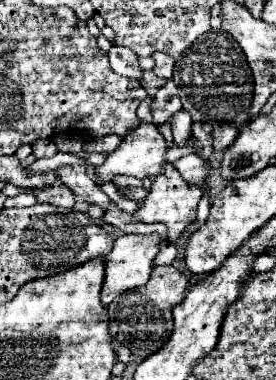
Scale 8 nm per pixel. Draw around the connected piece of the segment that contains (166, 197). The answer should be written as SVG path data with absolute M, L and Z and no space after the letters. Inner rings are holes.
M166 163L162 167L162 173L152 181L152 189L144 205L136 209L134 217L144 223L164 223L168 227L168 241L174 243L192 223L192 213L196 211L196 205L202 199L202 195L204 195L204 189L200 185L190 185L182 181L182 175L176 171L176 167L172 163Z

